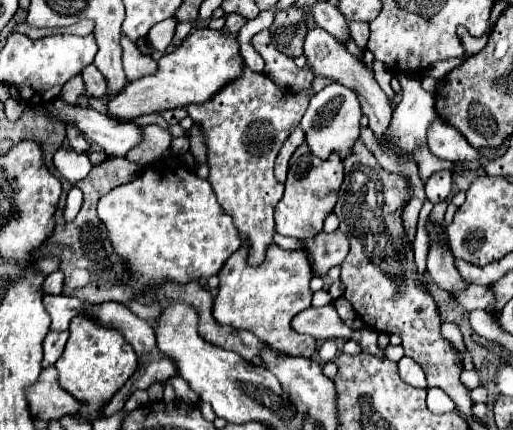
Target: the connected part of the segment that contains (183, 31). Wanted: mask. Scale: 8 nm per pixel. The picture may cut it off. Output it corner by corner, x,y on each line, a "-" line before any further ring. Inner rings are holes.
184,22
184,24
178,24
178,28
176,28
176,34
174,34
174,40
172,40
172,44
170,44
170,48
168,48
168,52
172,52
172,50
176,50
178,48
178,44
190,34
190,30
192,30
192,24
190,22

